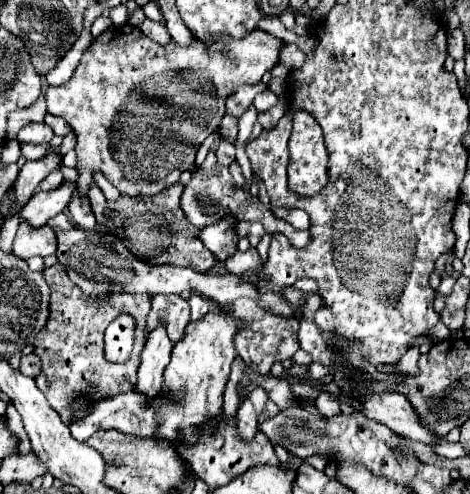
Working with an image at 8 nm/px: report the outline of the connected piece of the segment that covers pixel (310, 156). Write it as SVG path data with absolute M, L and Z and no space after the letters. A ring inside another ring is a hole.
M306 112L294 114L294 128L292 128L288 148L290 148L290 154L292 154L292 160L290 160L290 166L288 166L288 186L290 186L290 190L294 190L300 196L318 194L326 186L326 180L328 180L328 176L326 176L328 154L326 154L322 130L314 122L314 118L310 118L310 114L306 114Z

